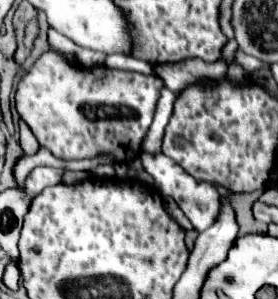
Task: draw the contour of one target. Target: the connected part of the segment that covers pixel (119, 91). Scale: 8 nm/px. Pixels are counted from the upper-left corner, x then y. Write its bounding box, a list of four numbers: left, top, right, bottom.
[16,52,164,164]

